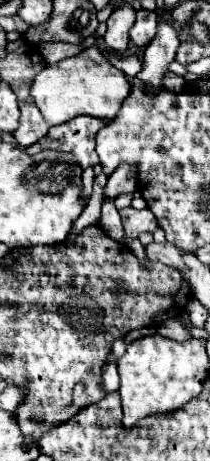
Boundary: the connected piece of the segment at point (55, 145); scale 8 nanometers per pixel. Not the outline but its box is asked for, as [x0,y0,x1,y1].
[26,118,109,168]

